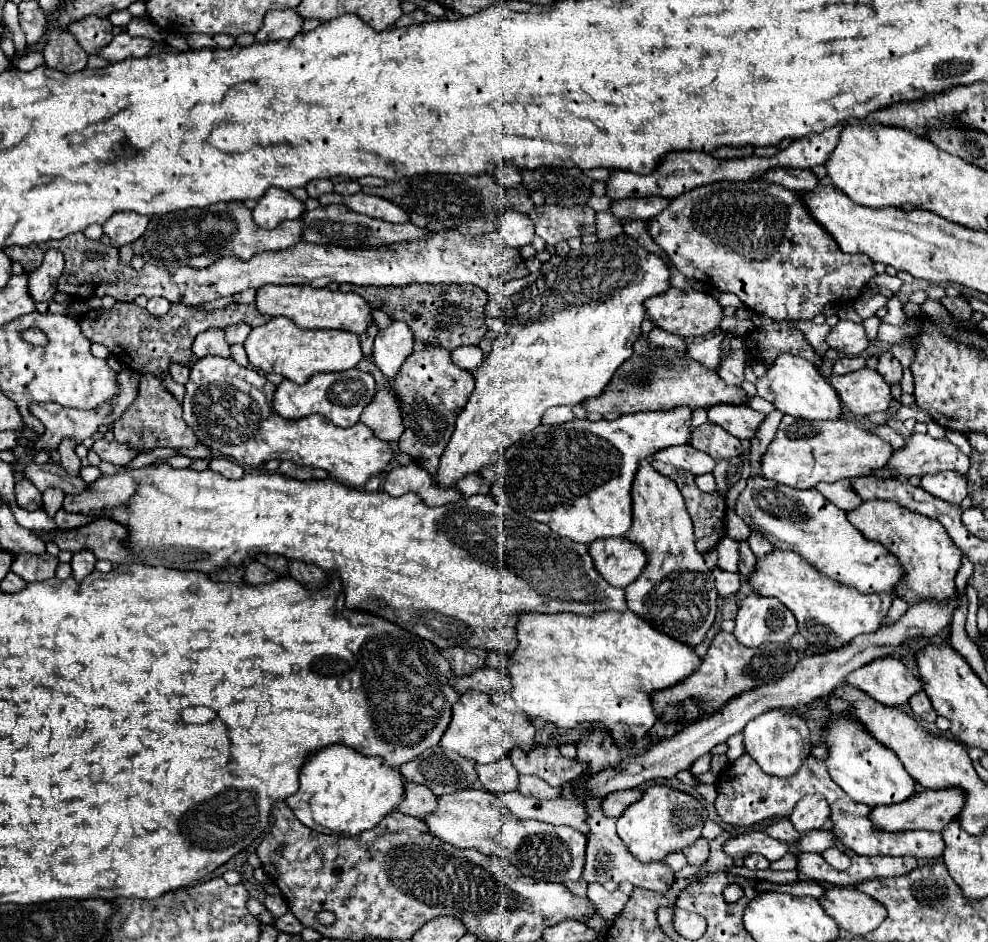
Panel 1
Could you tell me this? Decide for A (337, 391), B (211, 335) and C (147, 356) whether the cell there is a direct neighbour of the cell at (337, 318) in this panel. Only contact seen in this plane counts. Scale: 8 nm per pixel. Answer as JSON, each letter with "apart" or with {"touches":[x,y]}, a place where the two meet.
{"A":"apart","B":"apart","C":{"touches":[259,311]}}

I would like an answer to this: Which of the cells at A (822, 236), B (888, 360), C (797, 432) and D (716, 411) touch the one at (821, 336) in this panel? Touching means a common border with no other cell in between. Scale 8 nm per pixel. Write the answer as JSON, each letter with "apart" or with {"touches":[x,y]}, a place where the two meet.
{"A":{"touches":[800,319]},"B":"apart","C":"apart","D":"apart"}

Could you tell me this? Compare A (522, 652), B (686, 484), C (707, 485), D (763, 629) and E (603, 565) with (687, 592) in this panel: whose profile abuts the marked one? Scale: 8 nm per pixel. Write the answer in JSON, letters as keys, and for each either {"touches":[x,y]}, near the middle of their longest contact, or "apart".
{"A":{"touches":[660,630]},"B":{"touches":[684,503]},"C":"apart","D":"apart","E":{"touches":[644,552]}}

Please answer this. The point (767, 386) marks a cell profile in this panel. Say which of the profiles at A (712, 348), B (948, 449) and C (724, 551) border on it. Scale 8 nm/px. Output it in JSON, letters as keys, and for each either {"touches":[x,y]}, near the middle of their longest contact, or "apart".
{"A":"apart","B":"apart","C":"apart"}

